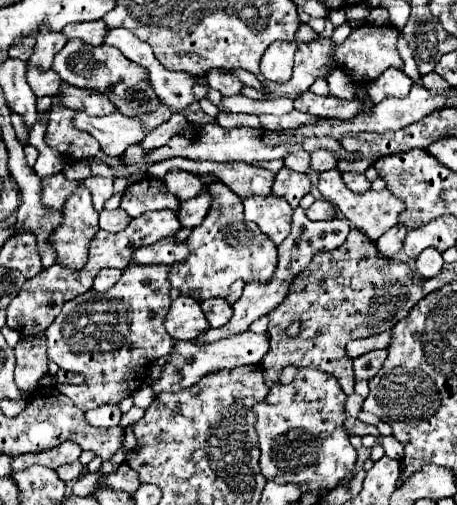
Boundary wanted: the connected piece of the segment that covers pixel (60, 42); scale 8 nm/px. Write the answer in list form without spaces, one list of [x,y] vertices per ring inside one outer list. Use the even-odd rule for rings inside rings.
[[[42,28],[40,34],[36,36],[36,46],[34,46],[34,54],[28,60],[28,66],[36,66],[38,70],[50,70],[50,64],[54,60],[54,56],[64,48],[68,40],[58,34],[58,32],[50,32],[48,28]]]

